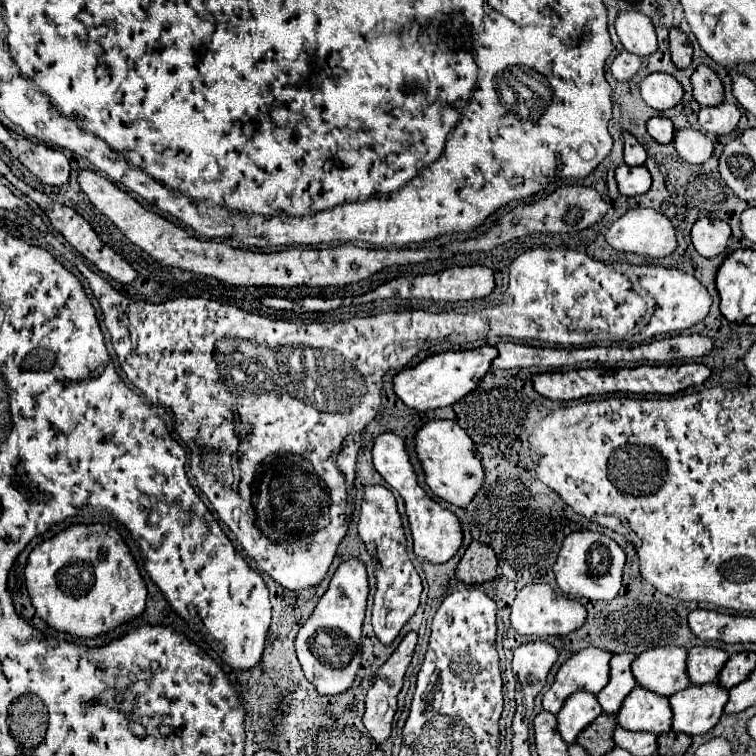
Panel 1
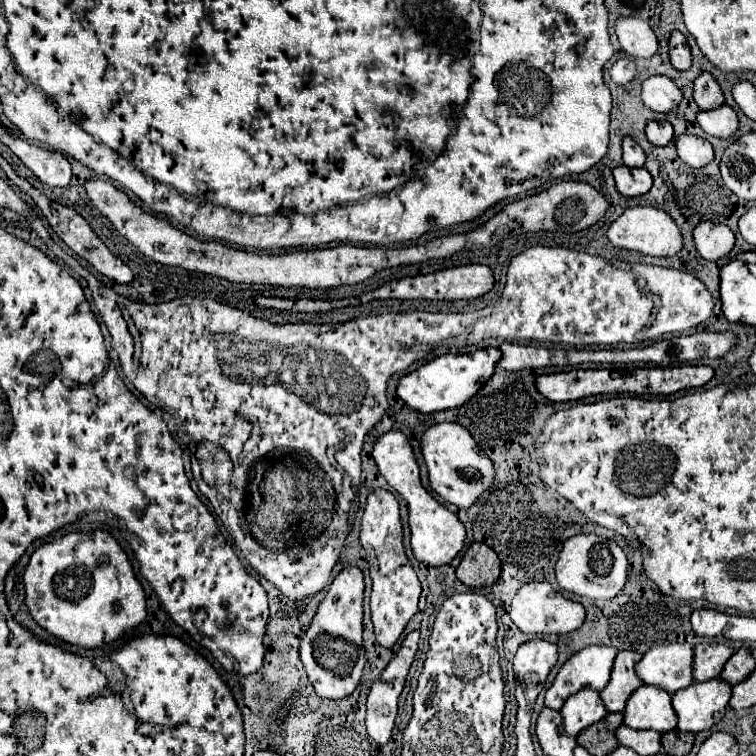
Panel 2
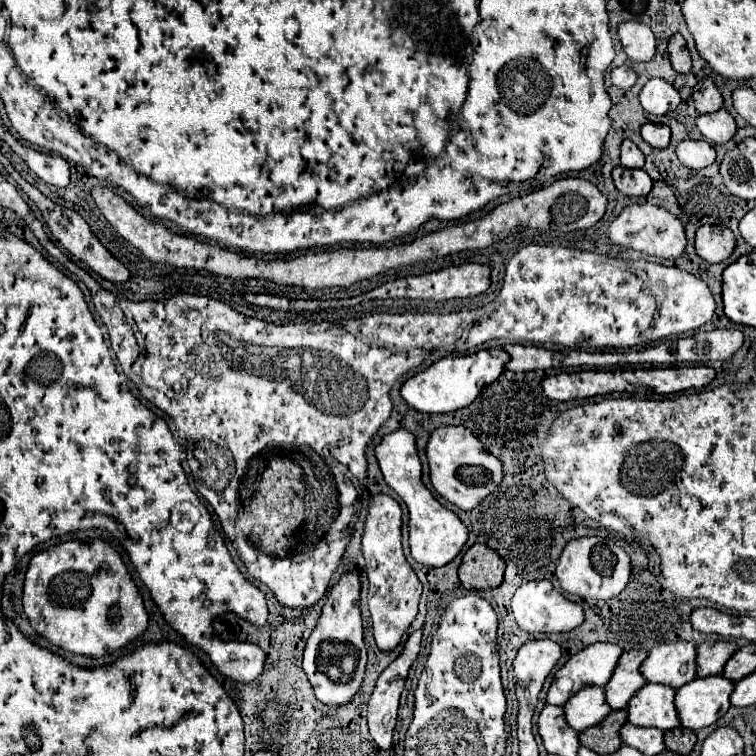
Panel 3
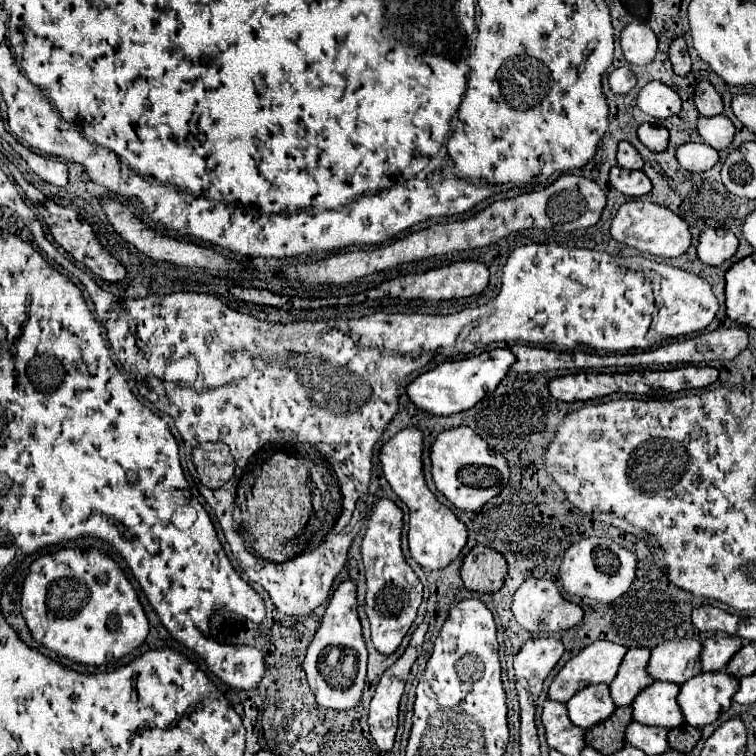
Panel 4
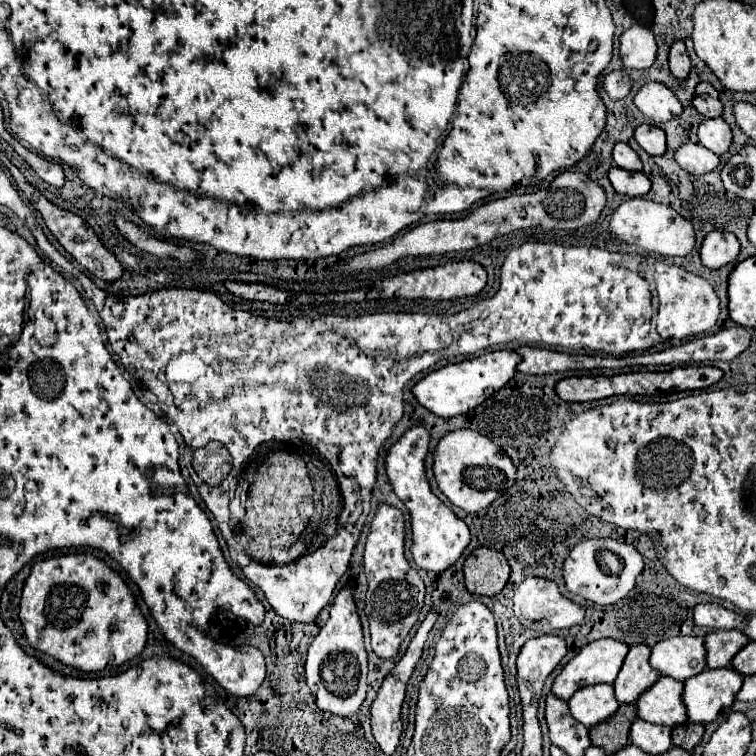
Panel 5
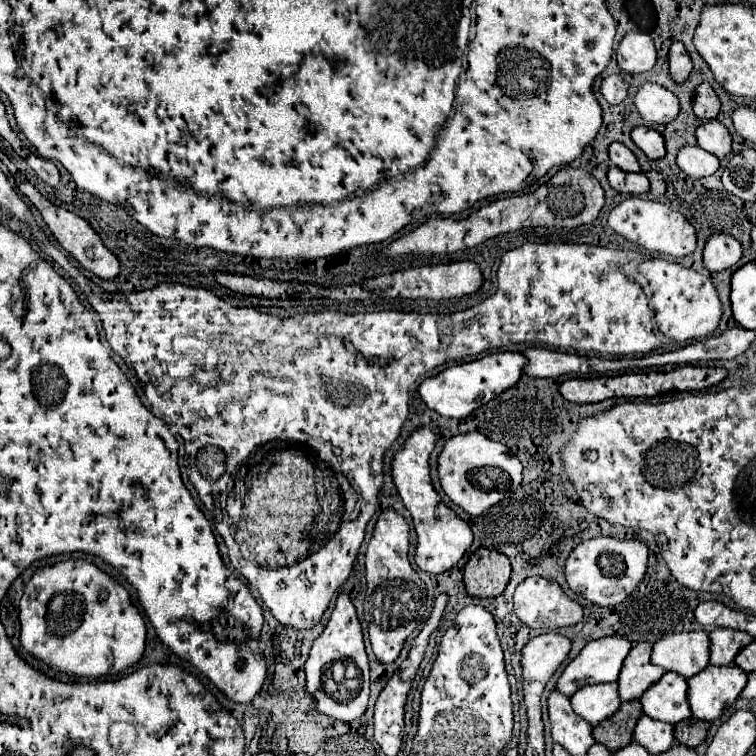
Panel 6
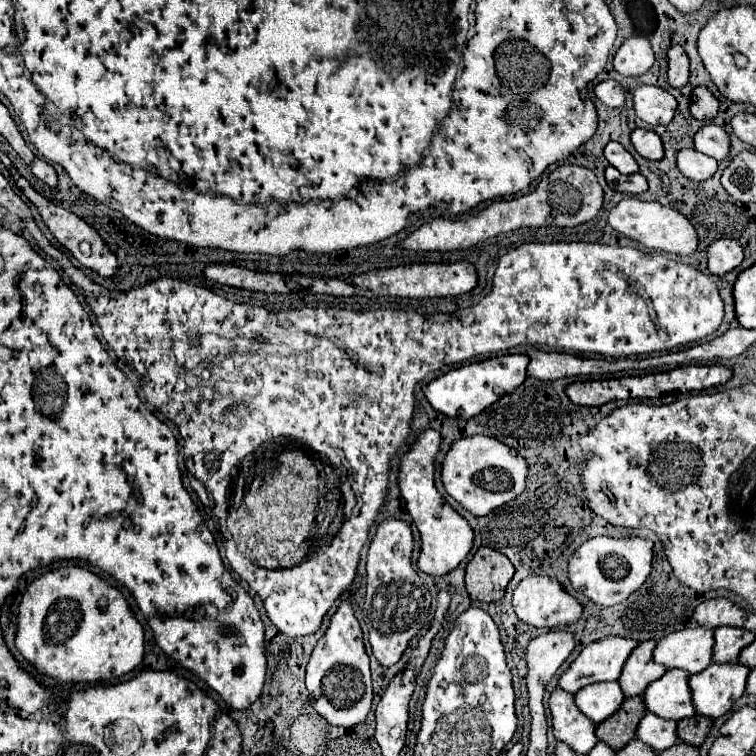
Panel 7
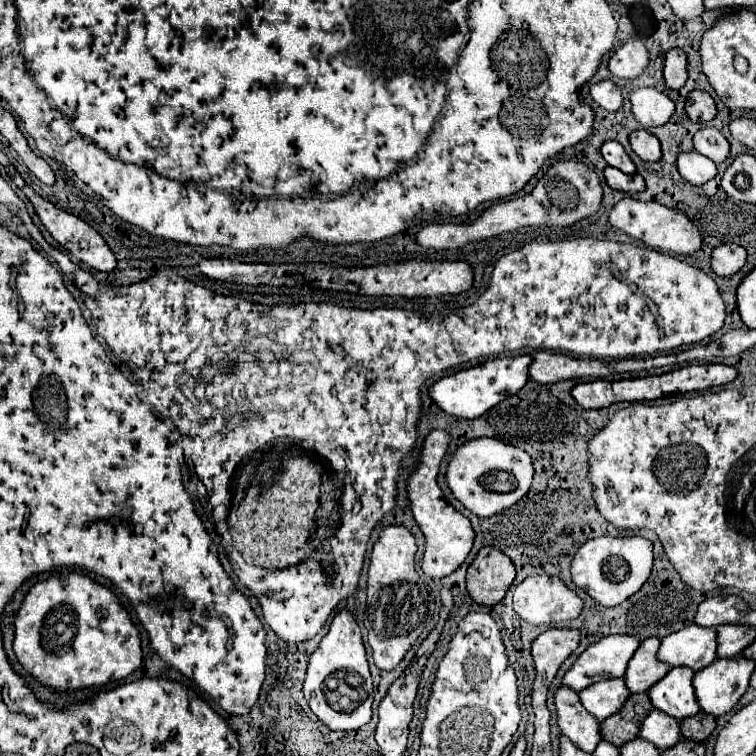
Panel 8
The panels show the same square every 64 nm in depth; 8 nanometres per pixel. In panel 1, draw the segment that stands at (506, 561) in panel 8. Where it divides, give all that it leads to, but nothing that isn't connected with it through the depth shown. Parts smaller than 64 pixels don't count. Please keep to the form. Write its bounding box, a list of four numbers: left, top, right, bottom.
[456,542,498,584]

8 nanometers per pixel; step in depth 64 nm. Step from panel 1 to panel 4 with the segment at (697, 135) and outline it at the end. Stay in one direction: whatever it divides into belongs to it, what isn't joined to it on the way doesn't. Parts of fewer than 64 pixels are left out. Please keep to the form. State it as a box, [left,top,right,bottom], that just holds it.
[676,142,718,172]

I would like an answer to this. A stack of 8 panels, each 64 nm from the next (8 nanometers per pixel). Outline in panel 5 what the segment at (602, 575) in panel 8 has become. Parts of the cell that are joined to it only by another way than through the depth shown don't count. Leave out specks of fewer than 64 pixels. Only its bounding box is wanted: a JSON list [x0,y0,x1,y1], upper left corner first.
[562,538,644,604]

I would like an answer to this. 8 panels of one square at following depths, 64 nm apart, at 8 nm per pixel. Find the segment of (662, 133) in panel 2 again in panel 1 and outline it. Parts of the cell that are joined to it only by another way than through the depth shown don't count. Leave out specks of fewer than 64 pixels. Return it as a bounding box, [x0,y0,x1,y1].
[648,116,674,144]

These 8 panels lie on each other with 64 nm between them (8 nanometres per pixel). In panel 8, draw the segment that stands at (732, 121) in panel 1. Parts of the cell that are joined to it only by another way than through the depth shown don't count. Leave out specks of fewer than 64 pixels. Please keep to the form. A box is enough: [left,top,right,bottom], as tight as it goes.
[694,128,730,164]

